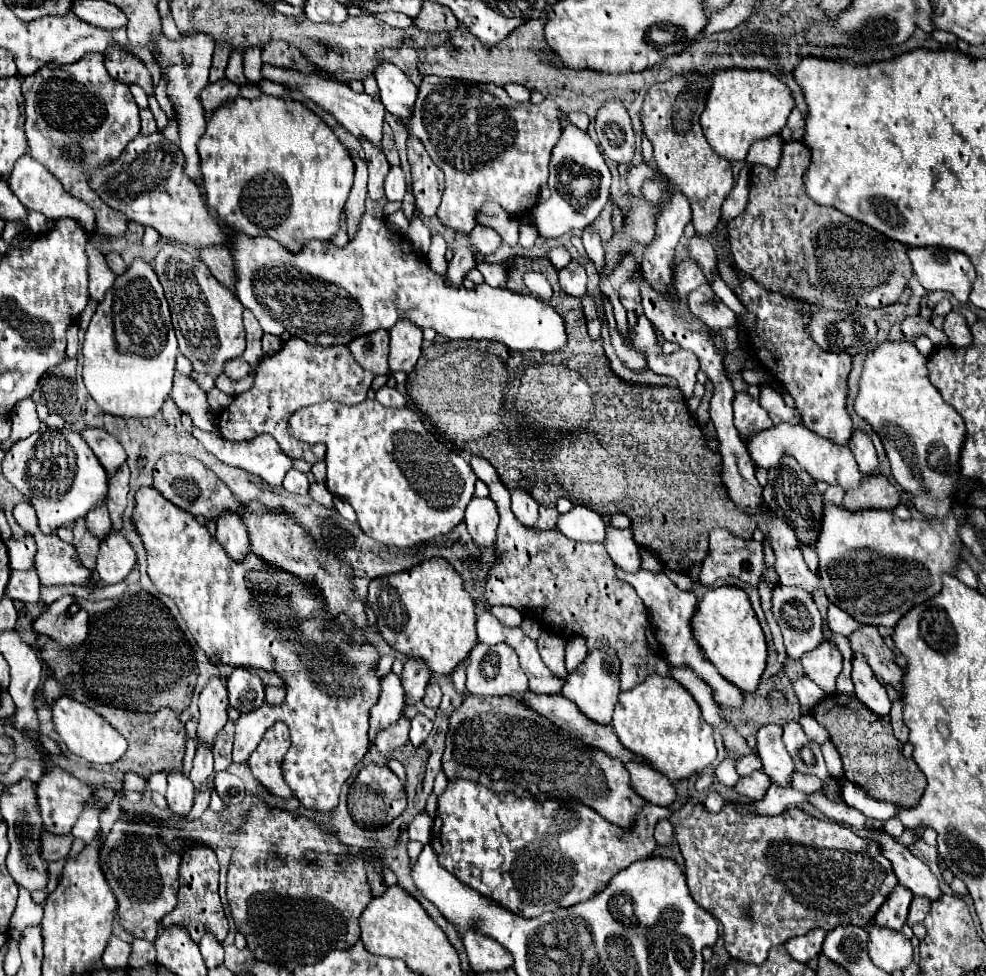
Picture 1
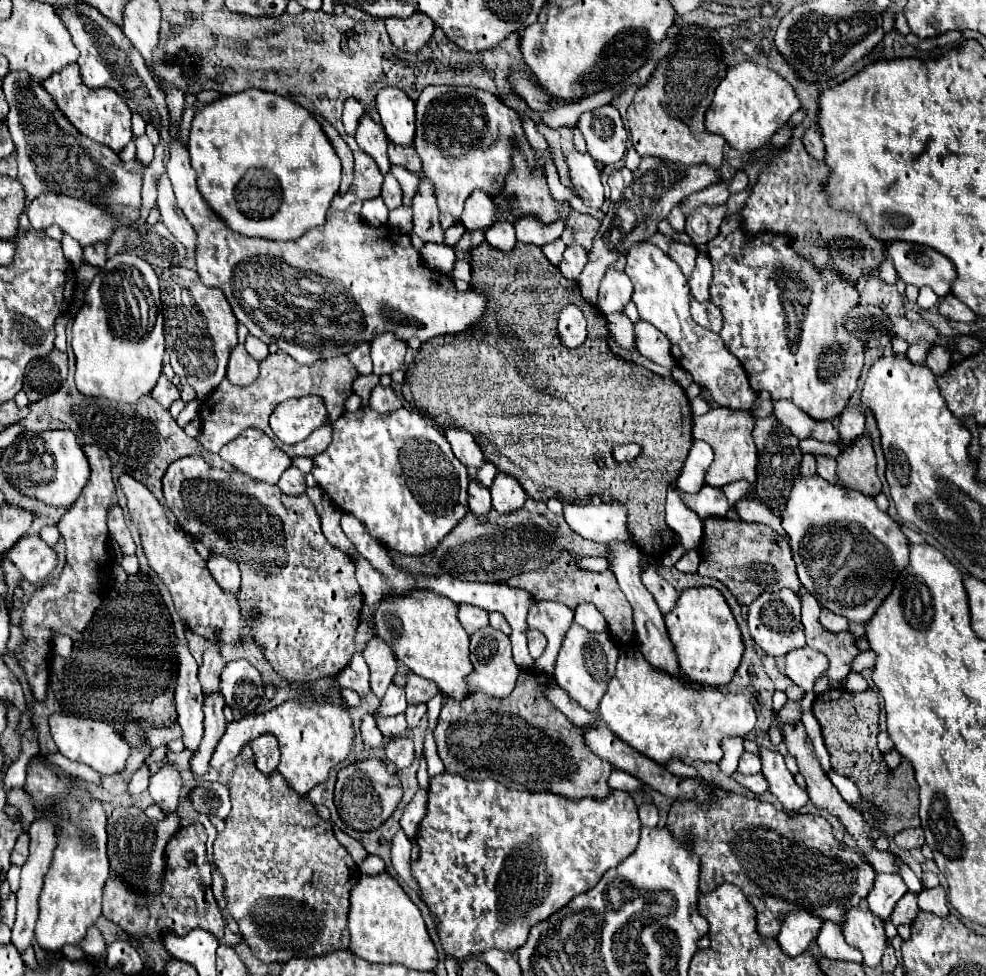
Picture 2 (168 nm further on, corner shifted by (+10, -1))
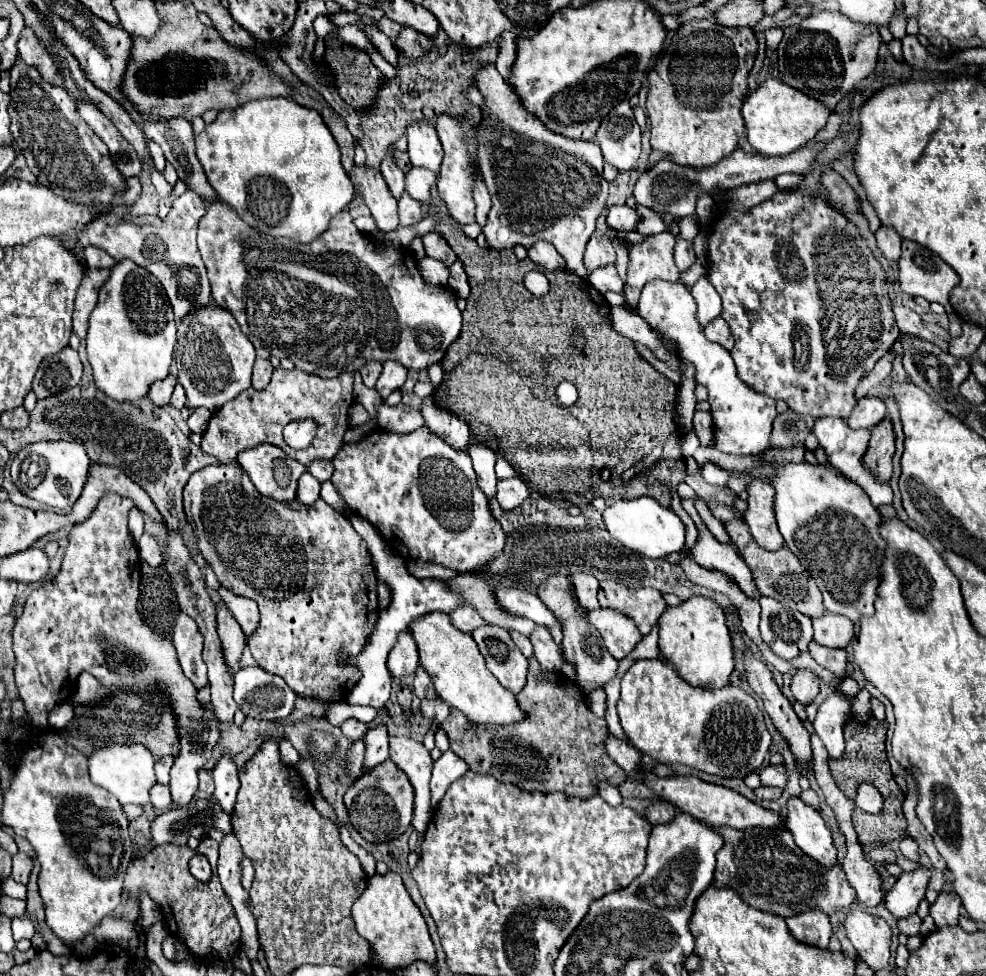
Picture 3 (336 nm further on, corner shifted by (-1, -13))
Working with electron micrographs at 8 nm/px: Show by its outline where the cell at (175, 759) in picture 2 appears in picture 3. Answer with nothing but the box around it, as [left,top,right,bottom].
[198,769,215,797]

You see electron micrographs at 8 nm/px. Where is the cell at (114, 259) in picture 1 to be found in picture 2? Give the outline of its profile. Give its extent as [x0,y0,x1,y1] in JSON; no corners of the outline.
[83,244,107,268]

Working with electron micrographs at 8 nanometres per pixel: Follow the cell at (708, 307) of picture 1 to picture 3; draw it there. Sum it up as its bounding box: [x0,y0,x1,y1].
[704,316,734,350]

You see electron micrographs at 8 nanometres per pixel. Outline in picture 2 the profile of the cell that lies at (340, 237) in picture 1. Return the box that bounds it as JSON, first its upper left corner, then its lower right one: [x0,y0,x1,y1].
[331,150,383,210]

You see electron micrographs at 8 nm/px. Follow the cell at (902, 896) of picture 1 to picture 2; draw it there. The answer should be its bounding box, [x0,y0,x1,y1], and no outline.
[867,874,907,920]

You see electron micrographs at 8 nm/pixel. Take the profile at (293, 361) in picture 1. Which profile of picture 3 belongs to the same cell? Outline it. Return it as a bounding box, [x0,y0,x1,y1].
[200,368,354,466]

